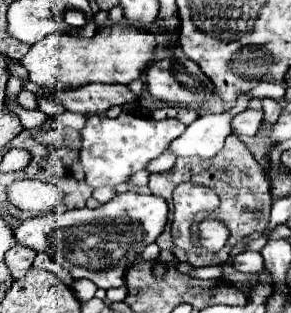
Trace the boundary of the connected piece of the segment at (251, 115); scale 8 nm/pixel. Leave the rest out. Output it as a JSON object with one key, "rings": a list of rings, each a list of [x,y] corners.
{"rings":[[[248,109],[232,119],[232,131],[240,135],[256,135],[262,123],[262,109]]]}

